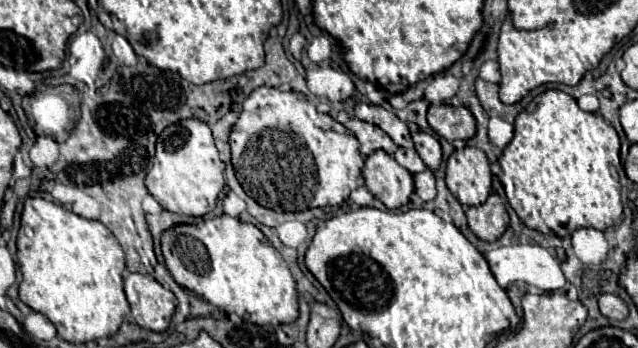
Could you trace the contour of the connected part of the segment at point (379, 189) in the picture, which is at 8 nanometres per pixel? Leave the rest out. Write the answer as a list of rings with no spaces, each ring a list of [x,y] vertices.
[[[378,150],[368,156],[362,168],[362,176],[366,180],[368,190],[386,208],[396,210],[410,202],[410,196],[414,192],[414,178],[394,160],[394,156],[386,154],[384,150]]]

